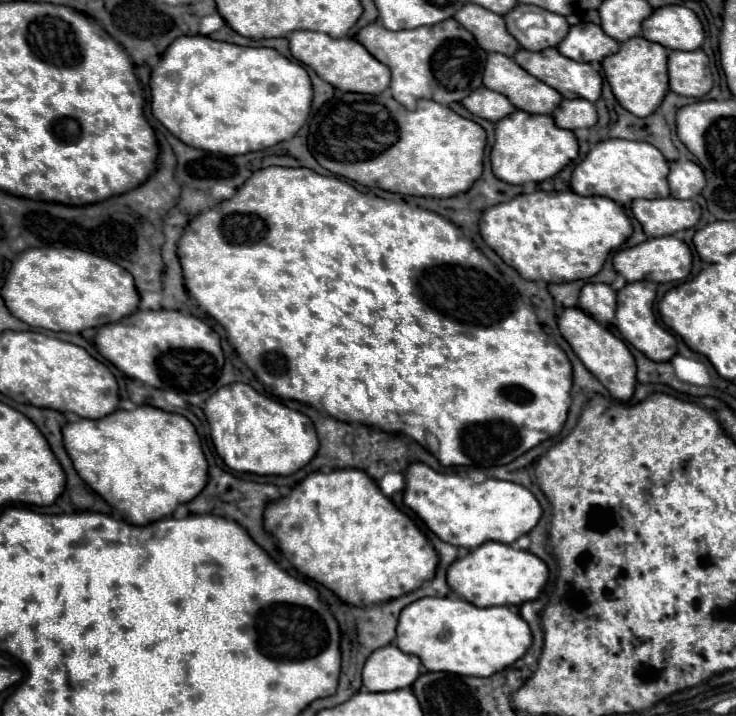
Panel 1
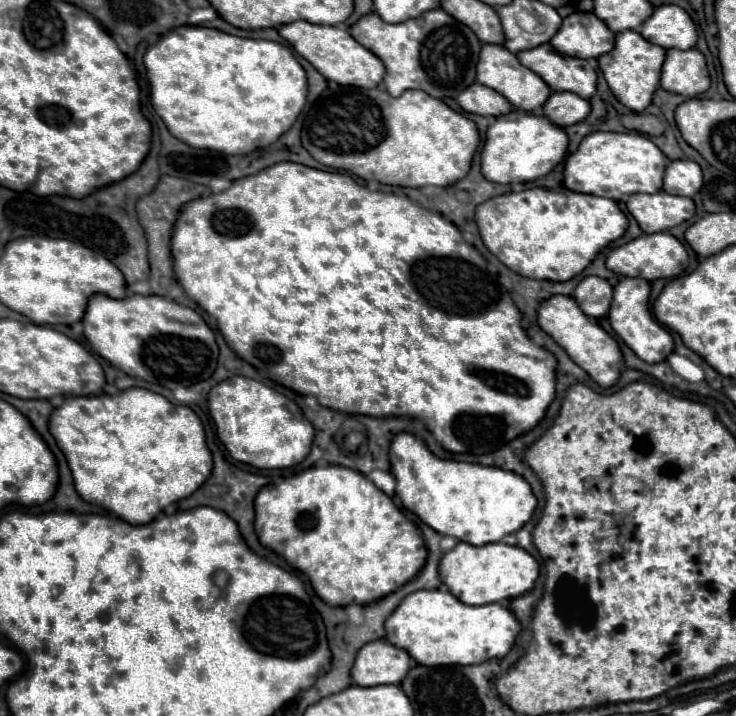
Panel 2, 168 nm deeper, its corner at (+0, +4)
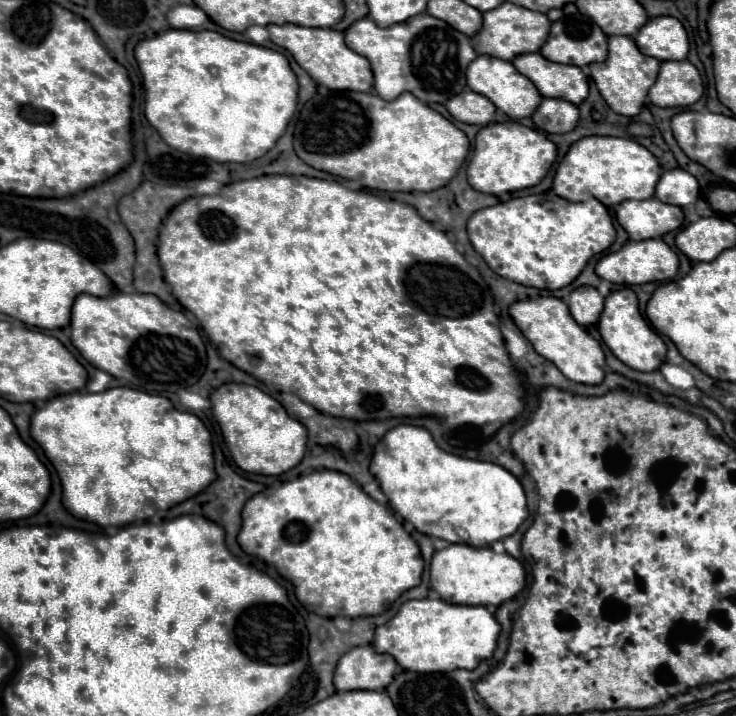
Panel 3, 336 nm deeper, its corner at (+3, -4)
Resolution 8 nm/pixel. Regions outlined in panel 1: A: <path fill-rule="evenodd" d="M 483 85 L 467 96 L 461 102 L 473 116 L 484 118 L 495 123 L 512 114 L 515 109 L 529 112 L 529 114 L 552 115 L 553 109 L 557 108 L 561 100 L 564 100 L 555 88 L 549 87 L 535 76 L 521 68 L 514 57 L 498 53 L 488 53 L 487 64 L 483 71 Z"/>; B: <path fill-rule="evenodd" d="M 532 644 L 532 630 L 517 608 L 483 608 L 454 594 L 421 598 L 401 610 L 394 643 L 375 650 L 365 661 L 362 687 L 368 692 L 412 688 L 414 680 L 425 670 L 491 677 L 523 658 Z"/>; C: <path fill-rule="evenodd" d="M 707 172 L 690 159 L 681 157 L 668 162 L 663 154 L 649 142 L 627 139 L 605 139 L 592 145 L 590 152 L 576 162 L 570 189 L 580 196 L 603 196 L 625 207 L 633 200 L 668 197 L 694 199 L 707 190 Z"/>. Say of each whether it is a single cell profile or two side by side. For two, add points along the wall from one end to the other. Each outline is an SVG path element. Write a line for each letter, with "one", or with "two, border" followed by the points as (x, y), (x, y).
A: two, border (484, 87), (486, 86), (502, 93), (515, 108)
B: two, border (393, 643), (406, 653), (415, 655), (425, 669)
C: two, border (669, 162), (667, 185), (670, 194)

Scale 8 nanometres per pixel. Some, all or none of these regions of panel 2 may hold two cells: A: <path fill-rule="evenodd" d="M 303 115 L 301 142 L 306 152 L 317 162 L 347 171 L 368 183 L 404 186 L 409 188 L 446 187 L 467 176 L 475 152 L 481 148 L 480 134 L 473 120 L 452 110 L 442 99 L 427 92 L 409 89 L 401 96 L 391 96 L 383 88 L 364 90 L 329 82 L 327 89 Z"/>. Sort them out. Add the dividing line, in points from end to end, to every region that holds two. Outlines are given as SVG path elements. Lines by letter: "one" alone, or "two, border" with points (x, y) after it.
A: one

